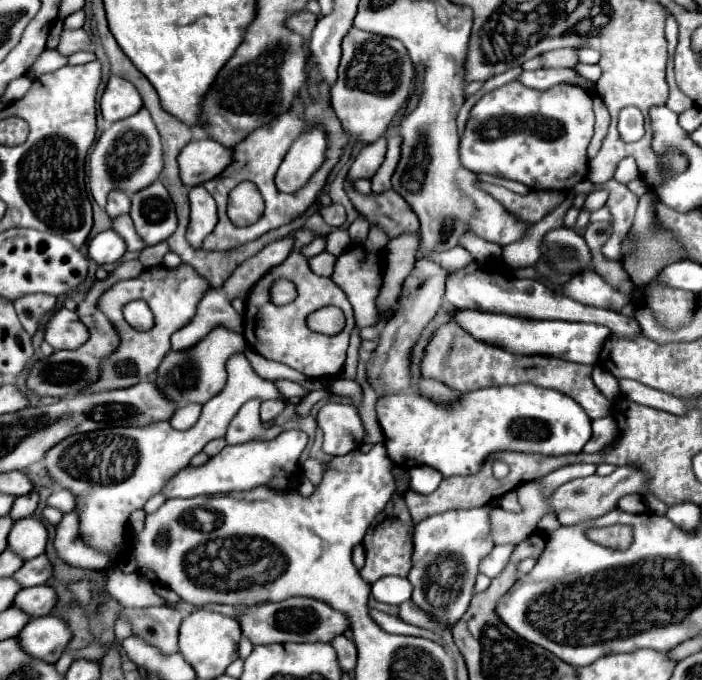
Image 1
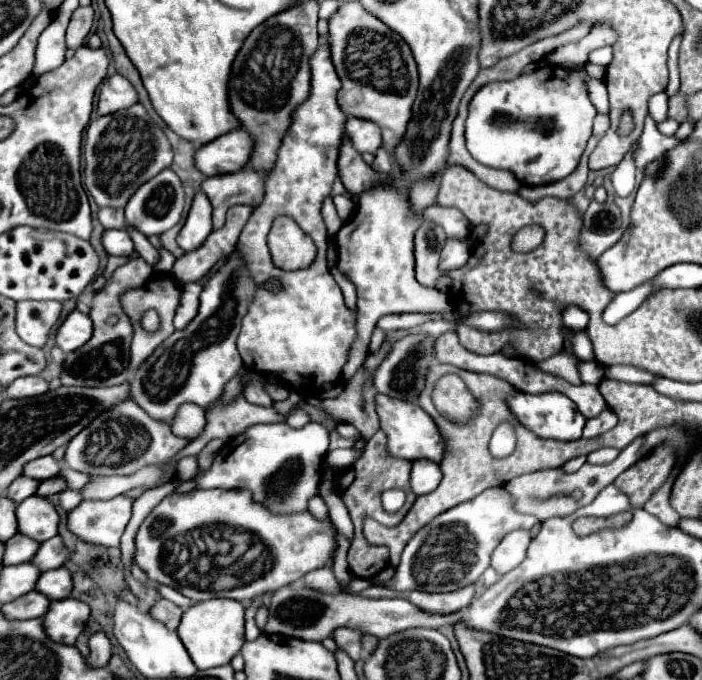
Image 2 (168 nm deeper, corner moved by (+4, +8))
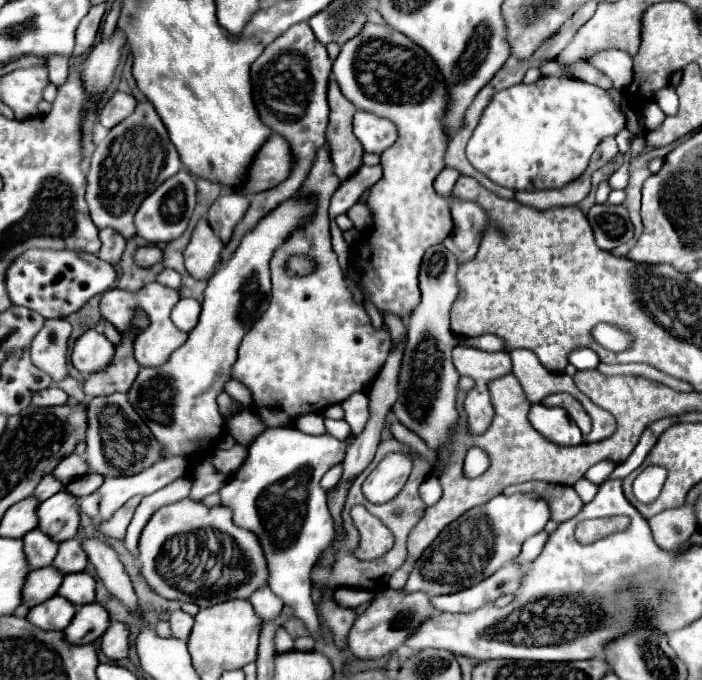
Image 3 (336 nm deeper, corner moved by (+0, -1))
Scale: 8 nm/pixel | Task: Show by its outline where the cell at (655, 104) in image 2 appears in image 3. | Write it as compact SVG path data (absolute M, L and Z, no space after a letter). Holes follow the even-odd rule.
M666 86L656 92L656 104L662 108L666 116L674 116L678 112L678 96L672 86Z

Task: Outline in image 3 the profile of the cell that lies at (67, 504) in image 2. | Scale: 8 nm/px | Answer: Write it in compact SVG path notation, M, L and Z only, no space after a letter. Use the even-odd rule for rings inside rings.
M90 494L90 496L80 500L80 510L84 514L88 514L90 518L96 518L98 516L98 502L100 502L100 496L98 494Z

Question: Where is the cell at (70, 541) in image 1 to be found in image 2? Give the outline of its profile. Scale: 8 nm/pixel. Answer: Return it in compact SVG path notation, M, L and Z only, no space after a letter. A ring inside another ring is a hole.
M120 495L108 501L82 501L68 515L68 529L82 541L118 547L132 515L132 497Z

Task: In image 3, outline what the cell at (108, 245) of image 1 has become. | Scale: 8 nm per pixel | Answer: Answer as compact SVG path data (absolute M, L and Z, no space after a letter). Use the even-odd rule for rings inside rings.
M140 246L134 252L134 262L142 268L148 268L148 266L160 262L160 258L162 258L162 250L156 246Z

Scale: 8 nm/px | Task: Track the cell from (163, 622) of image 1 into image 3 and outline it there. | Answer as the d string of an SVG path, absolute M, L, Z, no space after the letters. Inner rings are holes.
M176 610L170 614L170 628L172 628L172 636L178 640L186 640L190 630L192 630L194 618L182 610Z

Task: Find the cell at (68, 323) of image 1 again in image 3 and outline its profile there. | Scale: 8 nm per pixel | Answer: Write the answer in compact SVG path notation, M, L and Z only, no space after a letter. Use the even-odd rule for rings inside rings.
M86 330L74 342L70 358L76 370L80 370L82 374L92 374L108 366L112 354L114 354L114 346L104 334L96 330Z

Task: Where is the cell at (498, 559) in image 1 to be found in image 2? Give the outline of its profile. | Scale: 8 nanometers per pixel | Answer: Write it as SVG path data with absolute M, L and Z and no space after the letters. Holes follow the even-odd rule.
M526 529L508 533L508 537L504 537L504 541L492 553L492 569L496 569L498 575L504 575L514 567L518 567L520 561L524 561L526 557L530 539L532 539L530 531Z

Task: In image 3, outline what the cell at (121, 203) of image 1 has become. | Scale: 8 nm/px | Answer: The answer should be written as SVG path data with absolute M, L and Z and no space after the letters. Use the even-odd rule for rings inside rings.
M104 228L100 230L100 242L102 242L102 248L98 252L98 258L110 264L116 264L124 252L124 244L126 244L124 236L116 234L116 230L112 228Z

